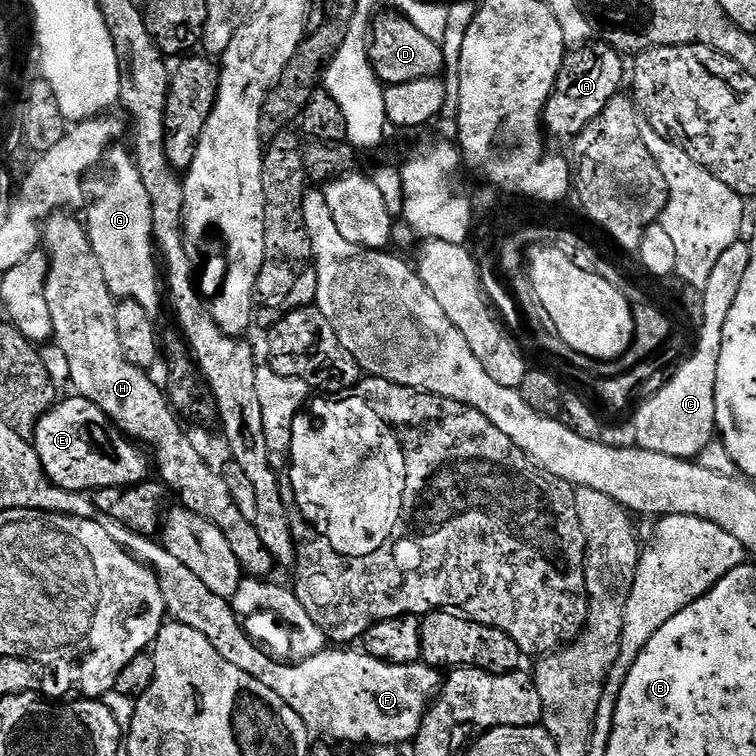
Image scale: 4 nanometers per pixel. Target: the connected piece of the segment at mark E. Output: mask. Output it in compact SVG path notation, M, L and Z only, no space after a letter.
M75 394L69 396L69 400L61 399L53 404L34 433L34 447L50 482L67 492L85 494L102 488L129 488L131 484L145 483L149 479L148 468L150 472L145 449L135 440L129 440L94 402Z

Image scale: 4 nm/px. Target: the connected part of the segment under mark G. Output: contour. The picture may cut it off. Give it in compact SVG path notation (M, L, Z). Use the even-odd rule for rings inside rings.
M116 146L107 153L104 177L91 181L90 196L87 205L88 220L86 227L88 237L94 246L94 254L98 254L98 262L102 262L102 274L106 274L106 286L112 291L117 301L136 300L142 310L153 314L159 313L160 298L162 302L162 268L158 263L158 253L152 238L152 211L150 197L146 195L146 186L142 186L142 174L138 174L136 161L132 159L127 147Z

